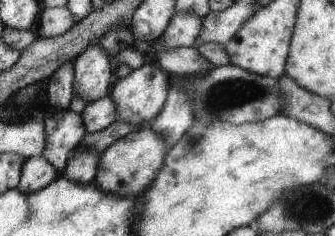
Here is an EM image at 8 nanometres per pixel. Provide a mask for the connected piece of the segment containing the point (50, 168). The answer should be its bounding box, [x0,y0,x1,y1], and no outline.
[17,155,58,195]

